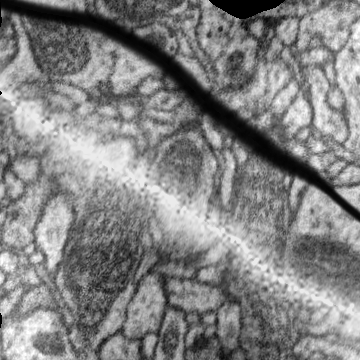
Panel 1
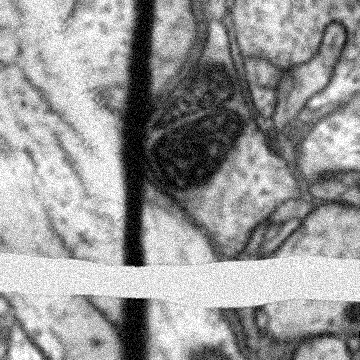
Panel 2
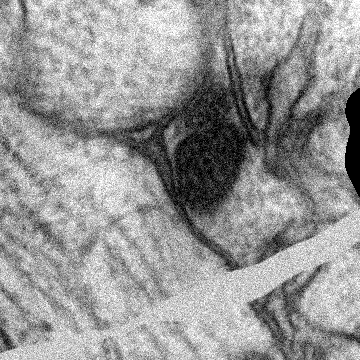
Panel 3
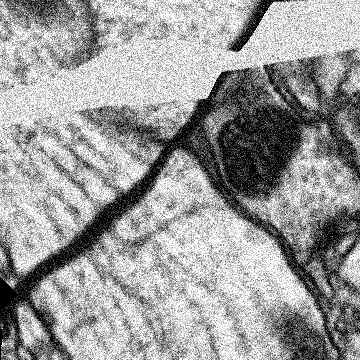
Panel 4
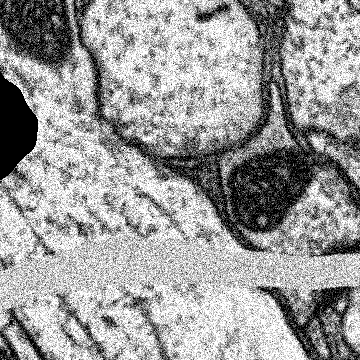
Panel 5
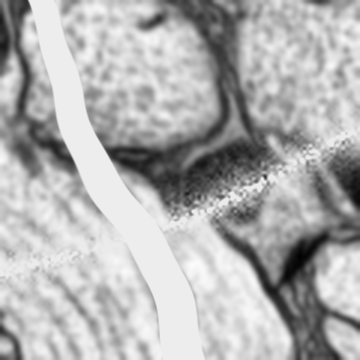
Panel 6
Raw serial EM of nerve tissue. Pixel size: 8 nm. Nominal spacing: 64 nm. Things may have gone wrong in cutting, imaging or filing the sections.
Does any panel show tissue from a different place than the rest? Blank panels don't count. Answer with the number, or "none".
1

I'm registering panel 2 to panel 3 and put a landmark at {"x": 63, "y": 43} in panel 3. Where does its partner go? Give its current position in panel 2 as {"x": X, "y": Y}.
{"x": 119, "y": 18}

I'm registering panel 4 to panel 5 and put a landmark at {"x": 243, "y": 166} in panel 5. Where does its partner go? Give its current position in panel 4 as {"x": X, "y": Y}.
{"x": 232, "y": 122}

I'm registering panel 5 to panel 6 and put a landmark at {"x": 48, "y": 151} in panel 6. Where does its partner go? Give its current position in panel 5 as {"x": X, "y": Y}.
{"x": 135, "y": 149}

